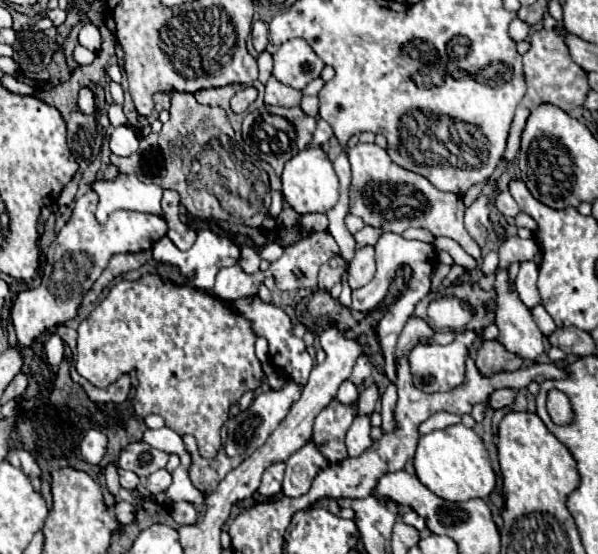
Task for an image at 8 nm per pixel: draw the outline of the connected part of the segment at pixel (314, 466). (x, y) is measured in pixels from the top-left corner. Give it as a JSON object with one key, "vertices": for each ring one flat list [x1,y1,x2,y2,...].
{"vertices":[[308,441,302,449,290,455,286,461,286,473,284,473,284,483,282,483,282,493,288,497,300,497,304,495,312,479,320,469,324,469,328,461,320,453,318,445,314,441]]}

